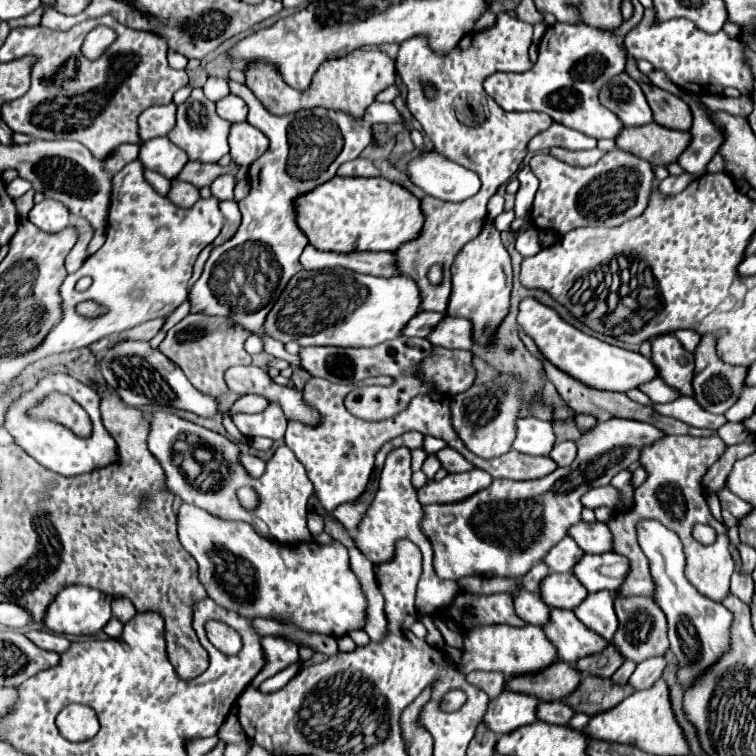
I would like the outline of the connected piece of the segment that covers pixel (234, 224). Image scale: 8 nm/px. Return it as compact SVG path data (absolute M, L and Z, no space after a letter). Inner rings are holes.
M236 200L220 202L220 210L222 210L222 214L224 214L226 224L224 224L224 228L222 228L222 234L220 234L220 236L214 240L214 244L212 244L214 248L220 246L220 244L224 244L226 240L230 240L230 238L236 234L238 226L240 226L240 210L238 210Z

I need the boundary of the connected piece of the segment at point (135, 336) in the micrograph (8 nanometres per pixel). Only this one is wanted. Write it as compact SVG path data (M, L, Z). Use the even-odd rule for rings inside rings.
M162 316L162 318L148 320L148 322L144 322L144 324L138 324L138 326L132 328L132 330L120 334L118 338L130 338L130 340L152 340L152 338L160 332L160 328L164 326L164 322L166 322L164 316Z

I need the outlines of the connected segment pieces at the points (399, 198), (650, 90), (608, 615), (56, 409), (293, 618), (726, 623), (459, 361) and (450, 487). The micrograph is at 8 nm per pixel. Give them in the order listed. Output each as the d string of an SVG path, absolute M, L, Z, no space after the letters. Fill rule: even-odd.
M334 176L332 180L316 186L314 190L298 196L294 200L296 208L296 224L308 236L310 244L318 250L326 252L354 252L354 250L386 250L394 252L404 240L412 240L418 236L422 228L422 212L420 200L412 196L406 188L388 182L386 178L342 178Z
M628 56L626 72L630 76L634 76L634 80L642 86L642 92L644 92L644 96L652 108L652 116L654 116L656 124L660 124L664 128L672 128L672 130L690 130L692 112L682 98L654 86L642 72L638 72L632 56Z
M606 590L594 592L594 594L588 594L582 600L582 604L578 604L574 608L574 614L590 630L598 632L606 640L612 640L612 636L618 628L618 620L616 620L612 606L614 606L614 598L612 598L610 592L606 592Z
M52 392L42 398L28 414L36 420L50 420L60 426L66 426L75 435L87 438L92 433L92 424L88 414L70 396Z
M192 504L180 506L178 536L198 562L208 596L226 610L248 620L274 618L334 638L364 626L364 594L348 570L348 550L340 542L280 544L260 536L248 522L220 520Z
M643 519L636 526L638 542L642 552L650 560L652 578L656 582L656 604L668 618L668 640L670 650L678 660L676 682L682 690L688 690L712 664L716 664L730 650L730 630L734 624L734 614L716 600L710 600L696 592L696 588L684 578L684 552L680 538L664 528L656 520Z
M434 348L434 354L422 364L422 378L432 380L444 396L456 396L474 382L472 354L466 350Z
M478 468L470 472L460 472L460 474L448 474L440 482L428 480L424 488L418 490L418 500L422 506L460 502L470 494L486 488L490 482L492 482L492 476L488 476L484 470L478 470Z

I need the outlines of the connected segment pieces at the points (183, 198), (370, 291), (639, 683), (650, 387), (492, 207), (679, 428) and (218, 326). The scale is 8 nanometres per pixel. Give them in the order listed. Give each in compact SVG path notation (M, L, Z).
M172 180L168 190L168 200L181 208L190 208L200 198L199 190L188 182Z
M344 268L334 270L300 270L294 274L280 298L274 302L272 310L264 322L264 334L280 340L282 344L298 342L304 346L376 346L384 340L398 338L400 324L410 320L420 310L420 296L418 286L414 280L406 276L370 276L370 274L356 274Z
M648 658L648 660L644 660L636 666L636 670L632 672L628 684L634 690L644 690L644 688L652 686L662 676L664 666L666 666L664 658Z
M658 376L652 378L648 384L638 386L638 388L640 388L652 402L670 402L670 400L676 400L676 398L680 396L676 390L668 388L668 386L664 384L664 380L660 380Z
M499 193L494 194L487 205L487 216L495 218L504 211L505 199Z
M520 330L520 338L522 338L522 342L528 346L528 350L530 352L534 352L540 360L542 360L542 364L544 364L544 368L546 368L546 376L548 376L548 380L552 380L554 382L554 386L558 388L558 392L562 394L562 398L566 400L566 404L572 408L572 410L576 410L576 412L584 412L584 414L590 414L590 416L596 416L596 420L598 422L606 422L606 420L610 420L610 418L628 418L628 420L640 420L640 422L648 422L648 424L652 424L652 426L656 426L656 428L660 428L664 434L688 434L688 436L716 436L716 430L706 430L706 428L694 428L694 426L688 426L688 424L684 424L684 422L680 422L680 420L676 420L676 418L668 418L668 416L660 416L660 414L656 414L650 406L642 406L642 404L636 404L636 402L632 402L626 394L622 394L622 392L602 392L602 390L592 390L592 388L588 388L588 386L584 386L584 384L580 384L580 382L576 382L576 380L572 380L570 376L566 376L564 372L560 372L558 368L554 368L552 364L546 364L546 360L540 356L540 352L538 352L538 348L534 346L534 342Z
M196 312L188 314L184 320L180 320L174 328L168 330L166 338L160 344L160 352L182 368L182 372L196 390L200 390L206 396L220 398L228 392L224 372L230 366L252 364L250 354L244 350L244 342L248 336L250 336L248 330L244 330L240 324L234 324L232 320L226 320L224 316L208 316Z

